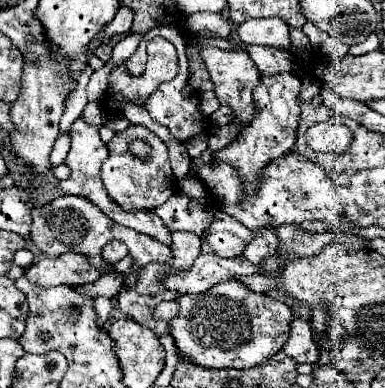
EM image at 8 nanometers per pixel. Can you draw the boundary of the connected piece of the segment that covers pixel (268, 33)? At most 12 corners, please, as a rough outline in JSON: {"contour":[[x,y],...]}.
{"contour":[[251,19],[237,27],[245,45],[291,51],[281,19]]}

